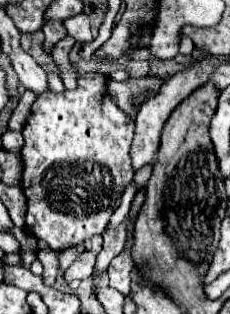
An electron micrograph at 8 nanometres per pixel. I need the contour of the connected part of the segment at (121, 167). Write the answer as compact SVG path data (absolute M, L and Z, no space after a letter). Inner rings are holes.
M86 73L78 79L74 91L64 93L44 93L34 105L32 113L22 129L22 191L28 201L26 211L26 231L34 233L38 239L46 241L52 251L64 251L76 247L106 229L110 215L120 205L120 197L128 183L132 181L132 161L130 143L134 137L134 123L126 119L126 113L112 103L106 87L104 73Z

